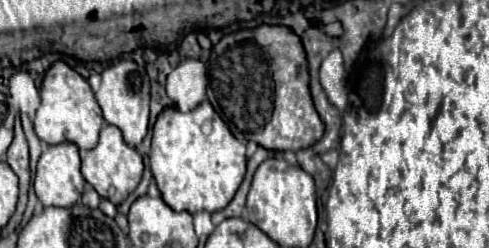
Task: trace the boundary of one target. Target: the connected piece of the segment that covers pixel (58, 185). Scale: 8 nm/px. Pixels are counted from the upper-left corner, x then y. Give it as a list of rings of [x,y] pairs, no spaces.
[[[57,144],[57,146],[47,146],[39,158],[37,172],[35,172],[35,194],[39,202],[47,206],[59,206],[59,208],[71,208],[71,204],[77,204],[81,200],[81,192],[85,188],[85,180],[81,176],[81,158],[79,150],[69,144]]]

